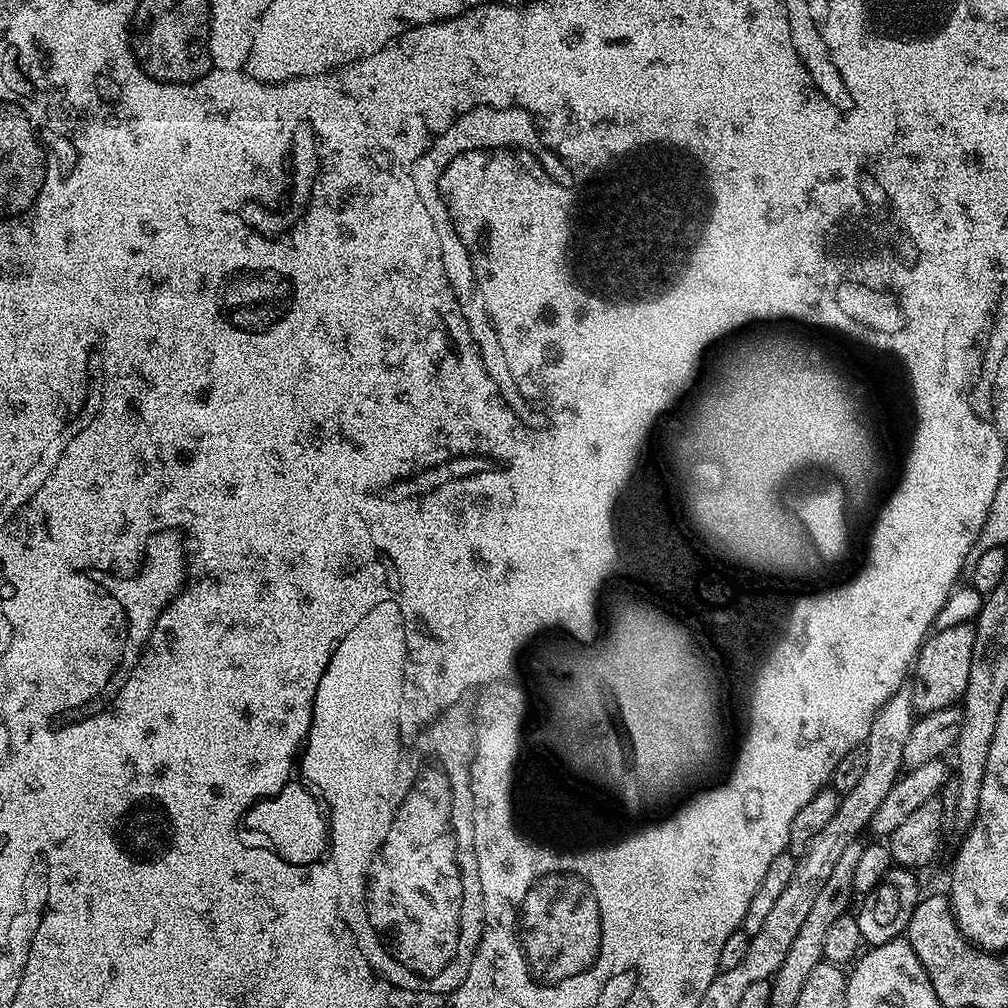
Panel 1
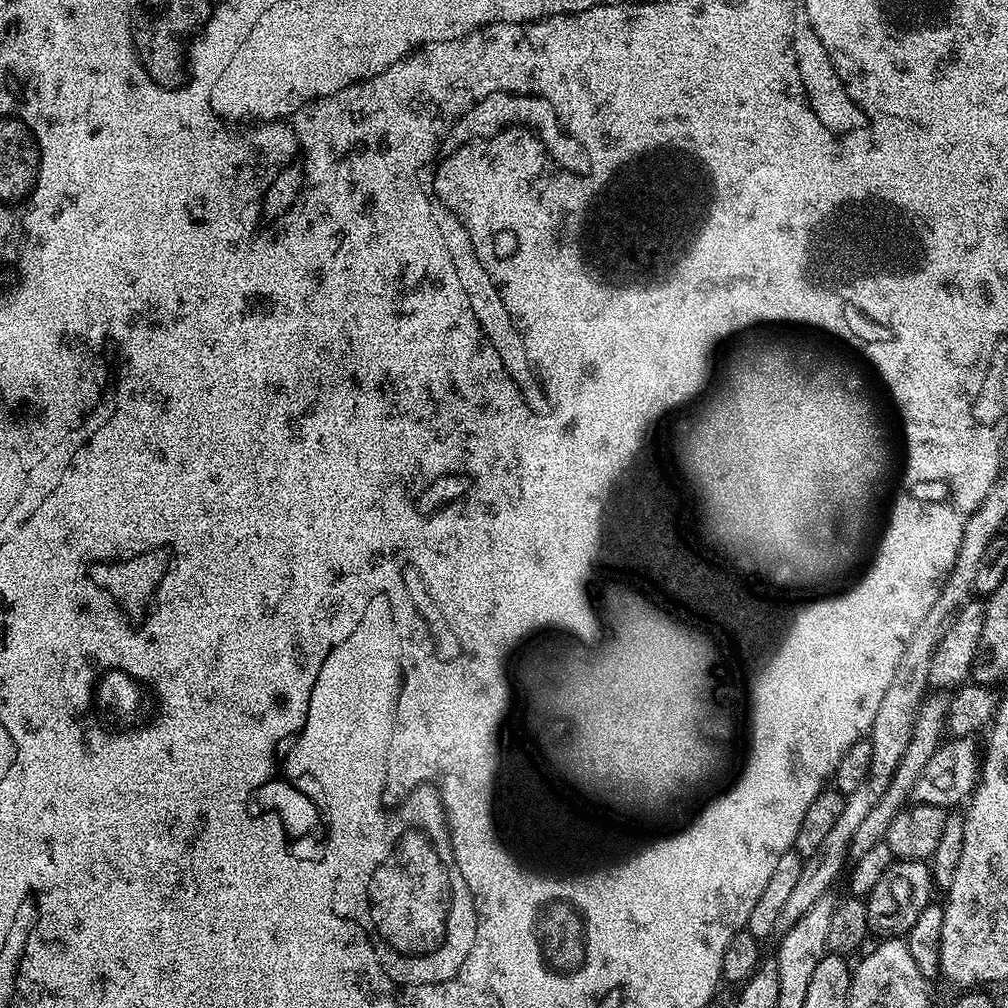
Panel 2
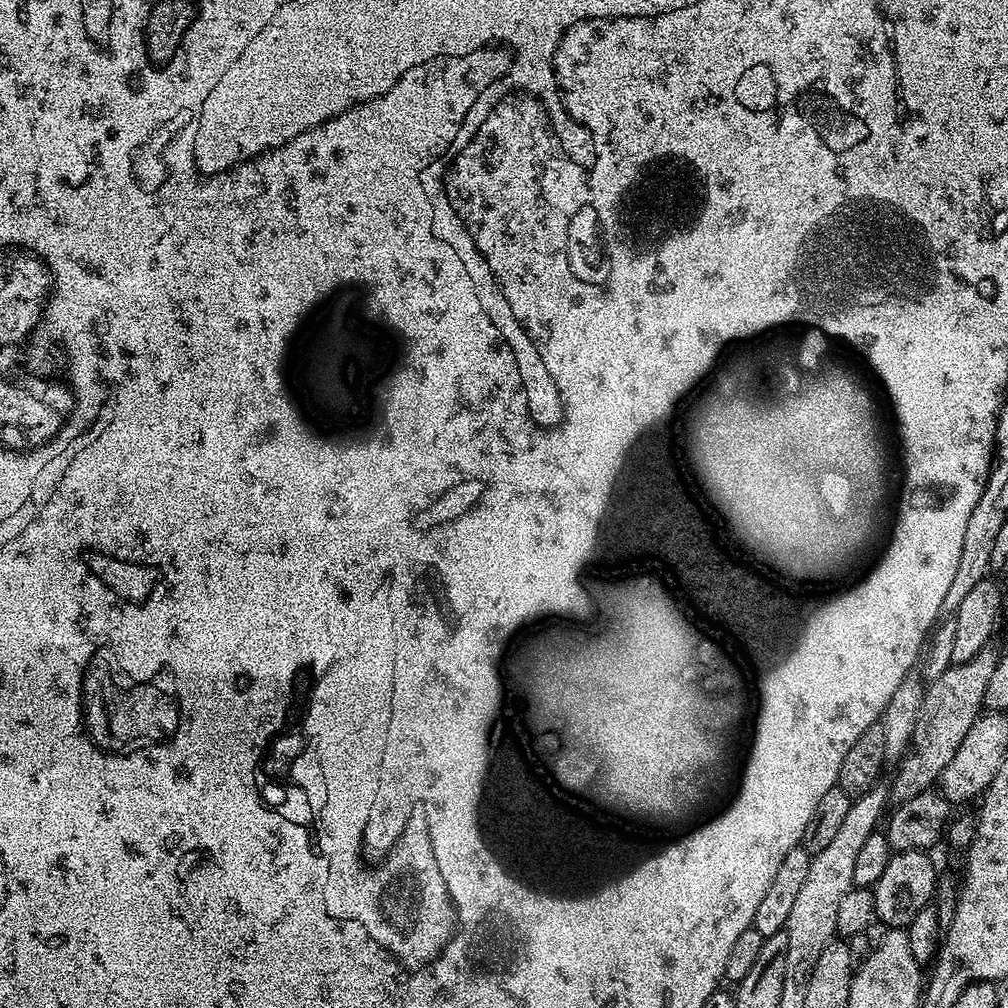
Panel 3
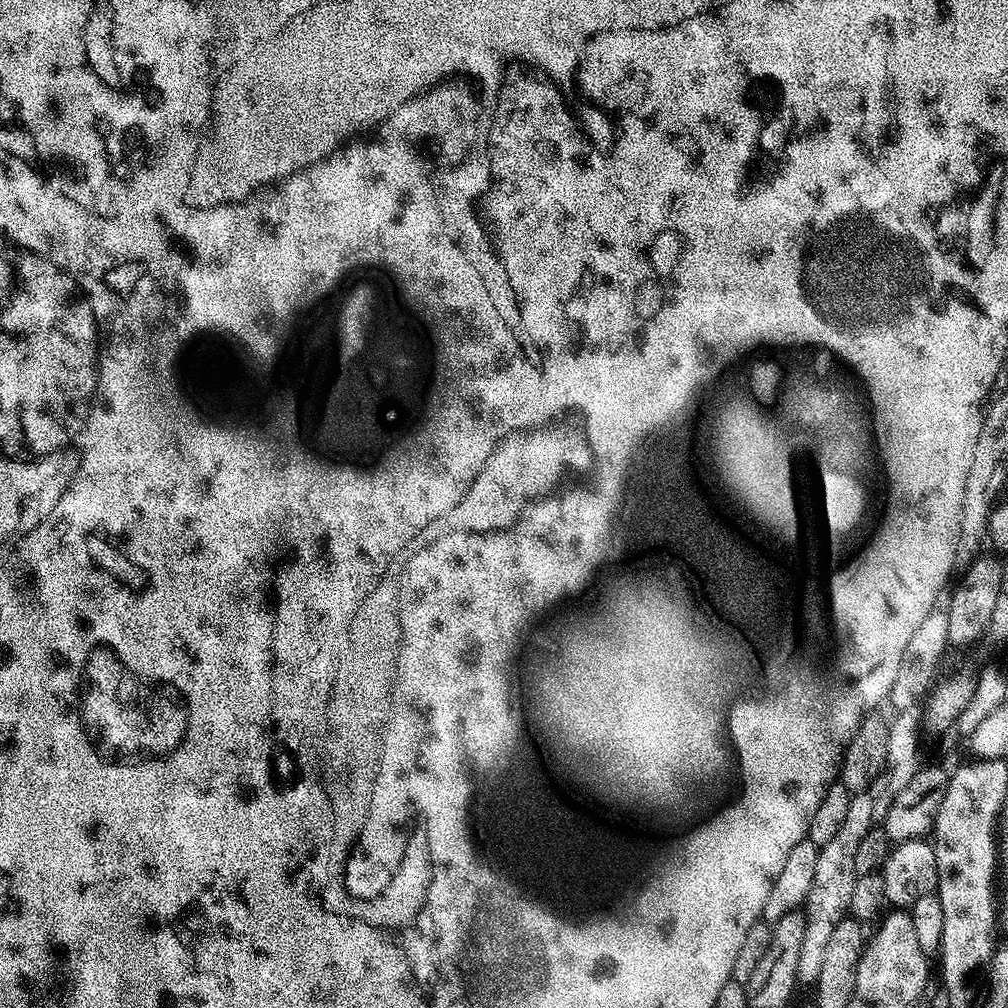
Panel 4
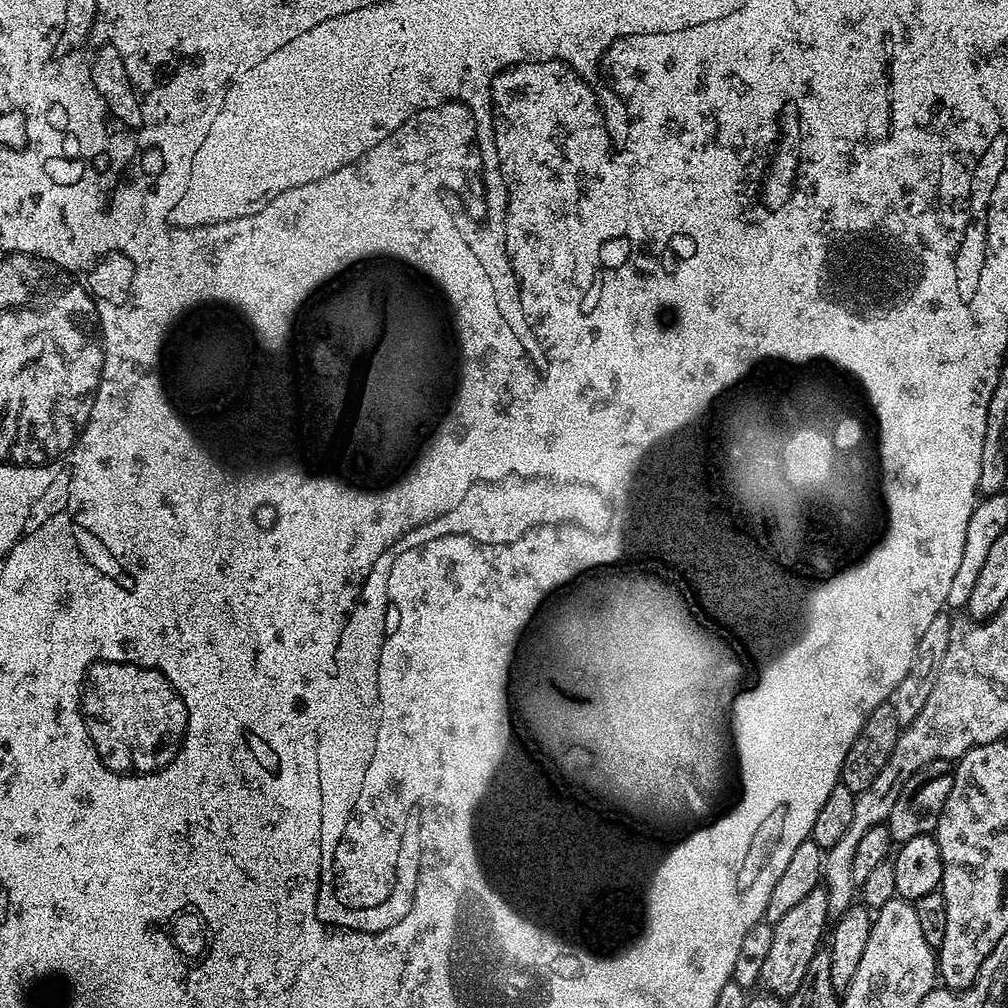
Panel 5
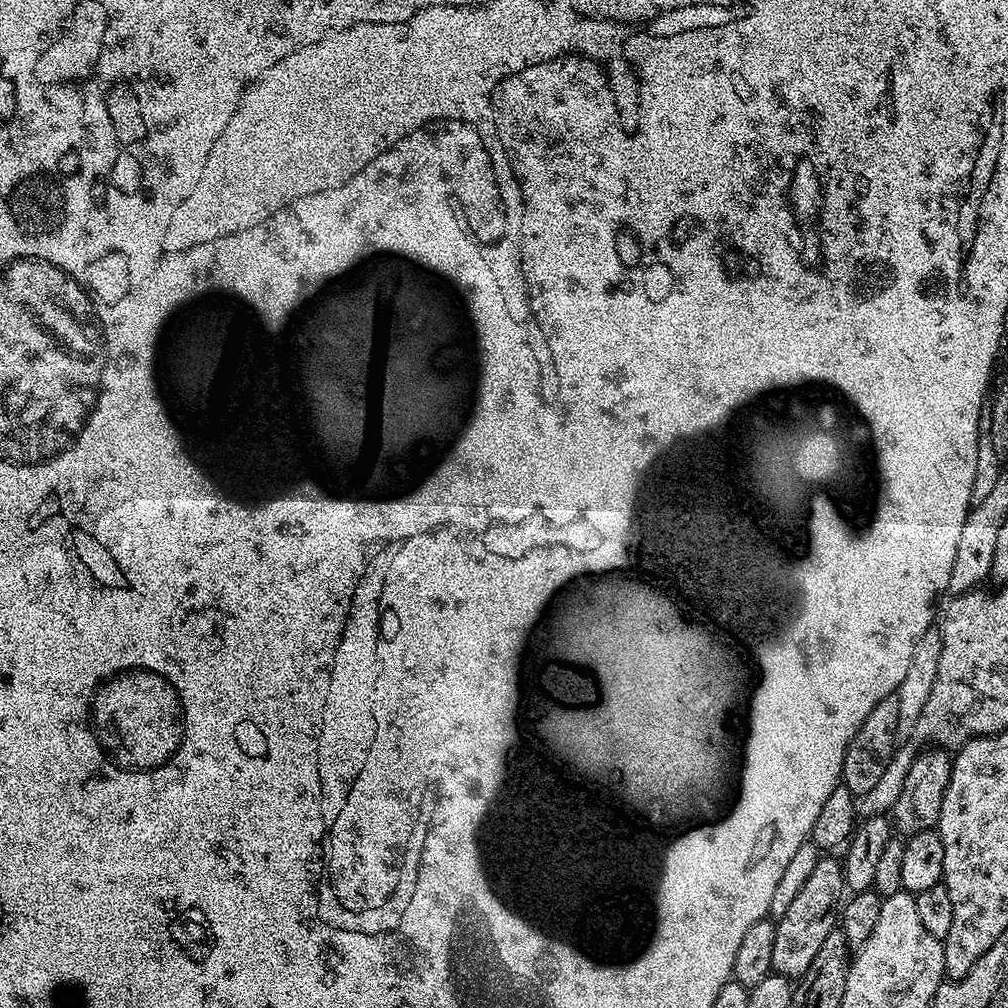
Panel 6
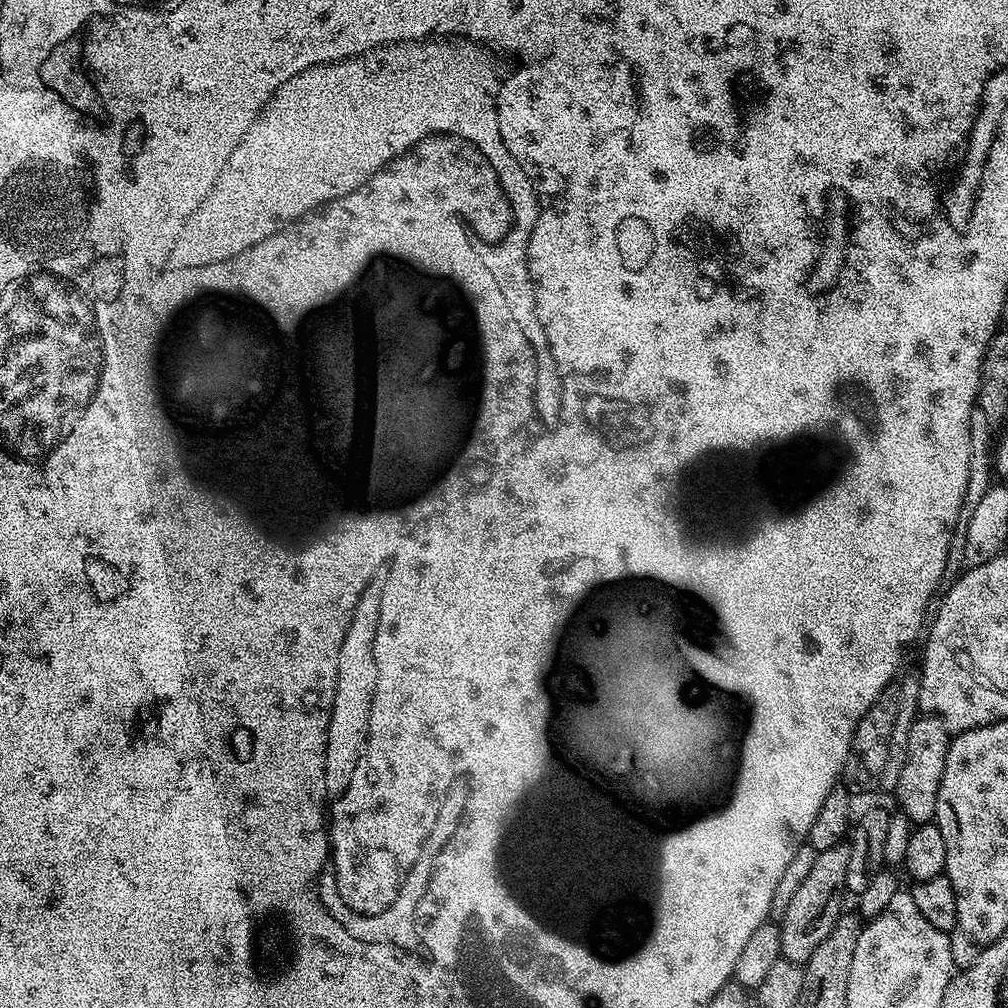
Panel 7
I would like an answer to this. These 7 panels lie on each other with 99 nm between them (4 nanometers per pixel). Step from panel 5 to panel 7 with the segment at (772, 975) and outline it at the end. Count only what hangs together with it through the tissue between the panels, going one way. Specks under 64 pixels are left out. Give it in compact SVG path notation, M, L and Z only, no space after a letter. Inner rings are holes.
M850 843L830 846L830 850L816 853L814 866L810 870L802 886L790 898L790 906L786 906L786 914L778 922L782 930L782 957L798 965L807 964L808 960L822 946L826 934L834 930L834 922L845 911L844 896L848 892L846 886L846 866L850 862Z

